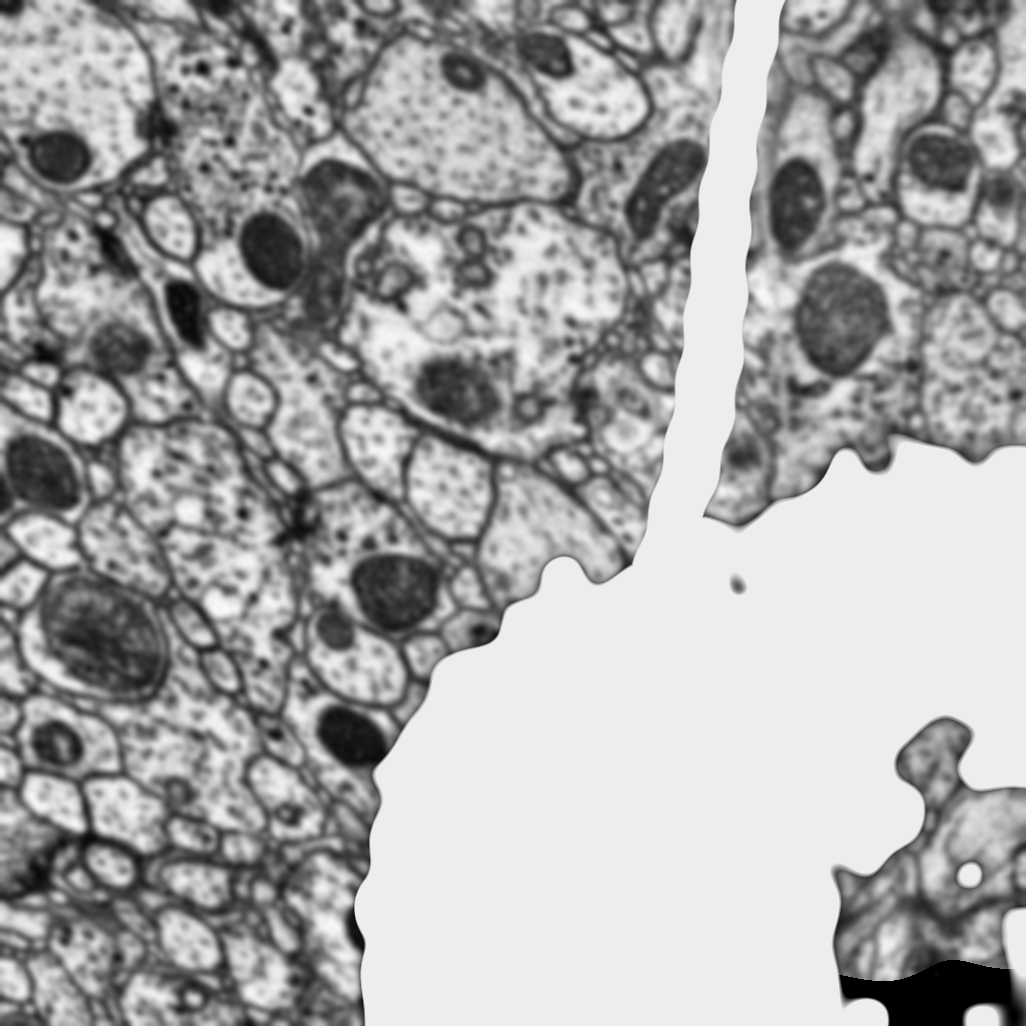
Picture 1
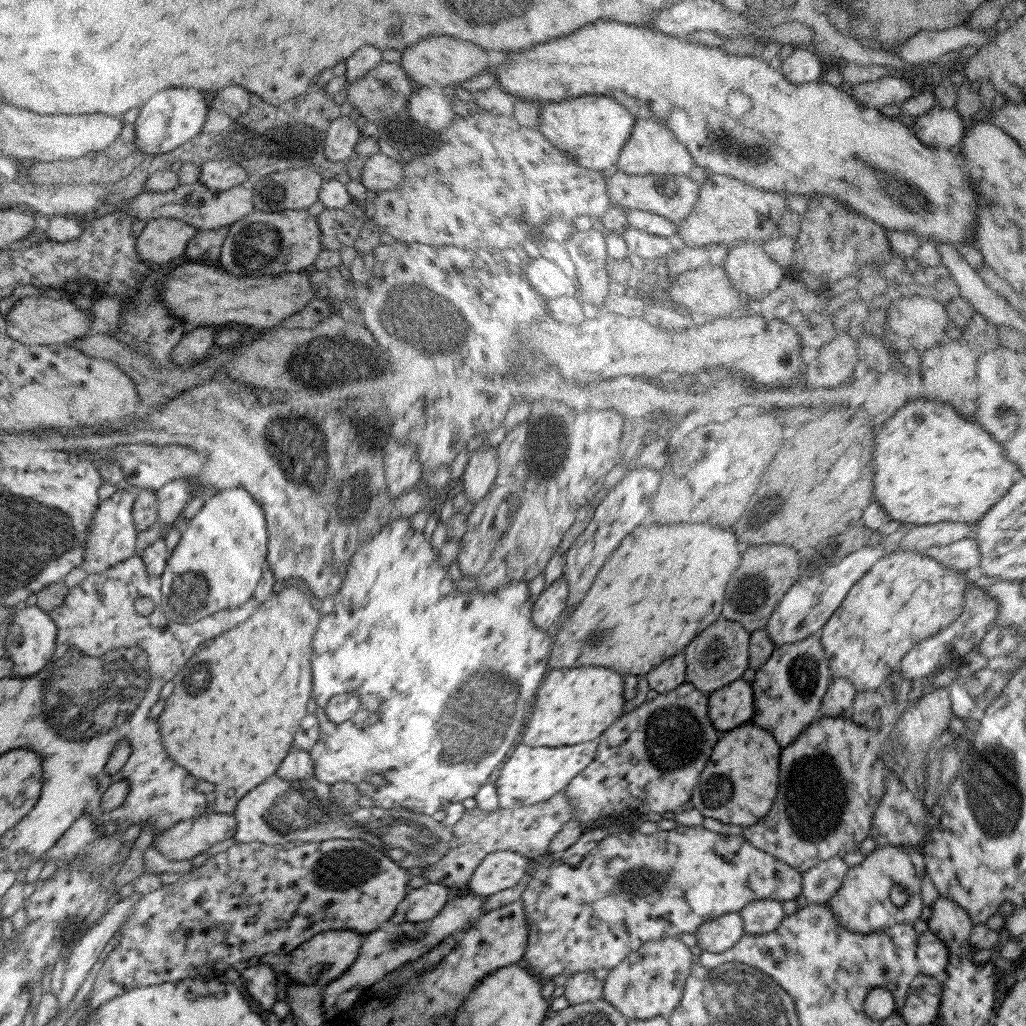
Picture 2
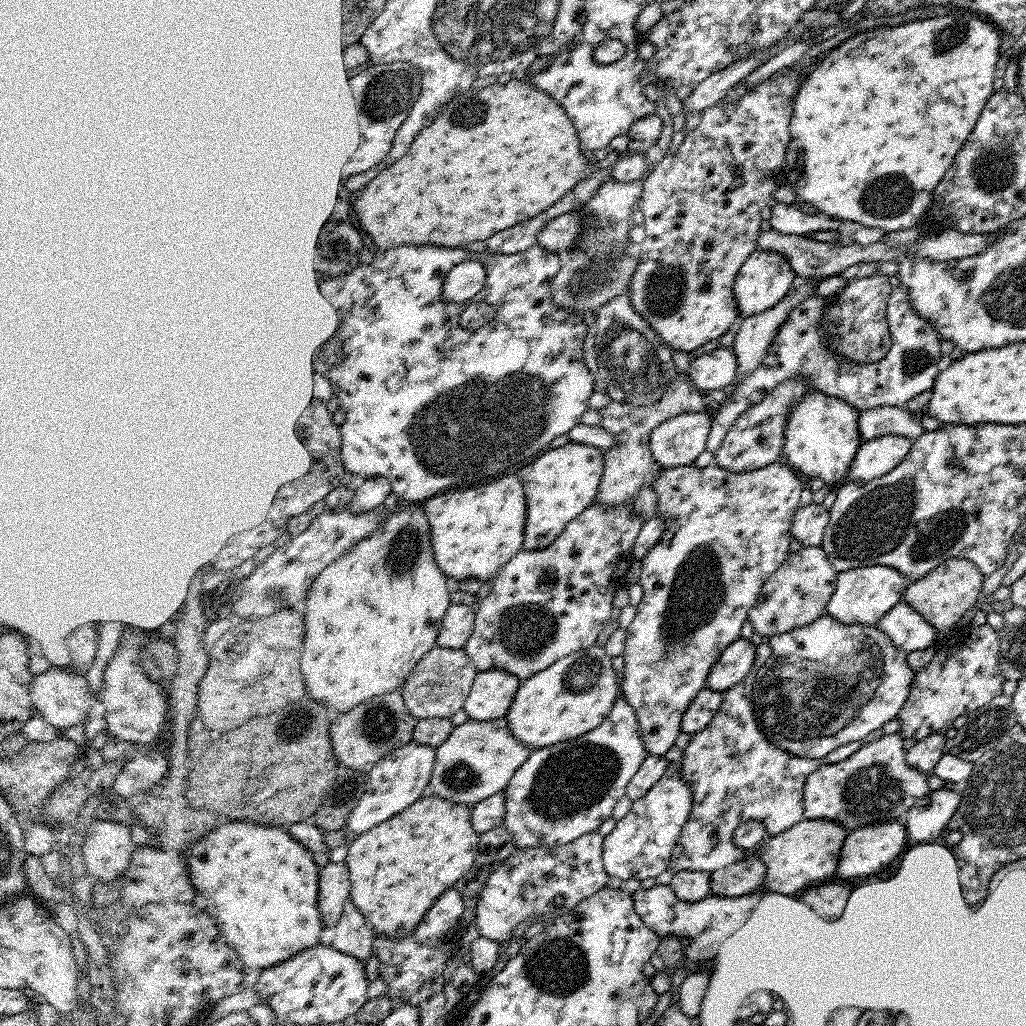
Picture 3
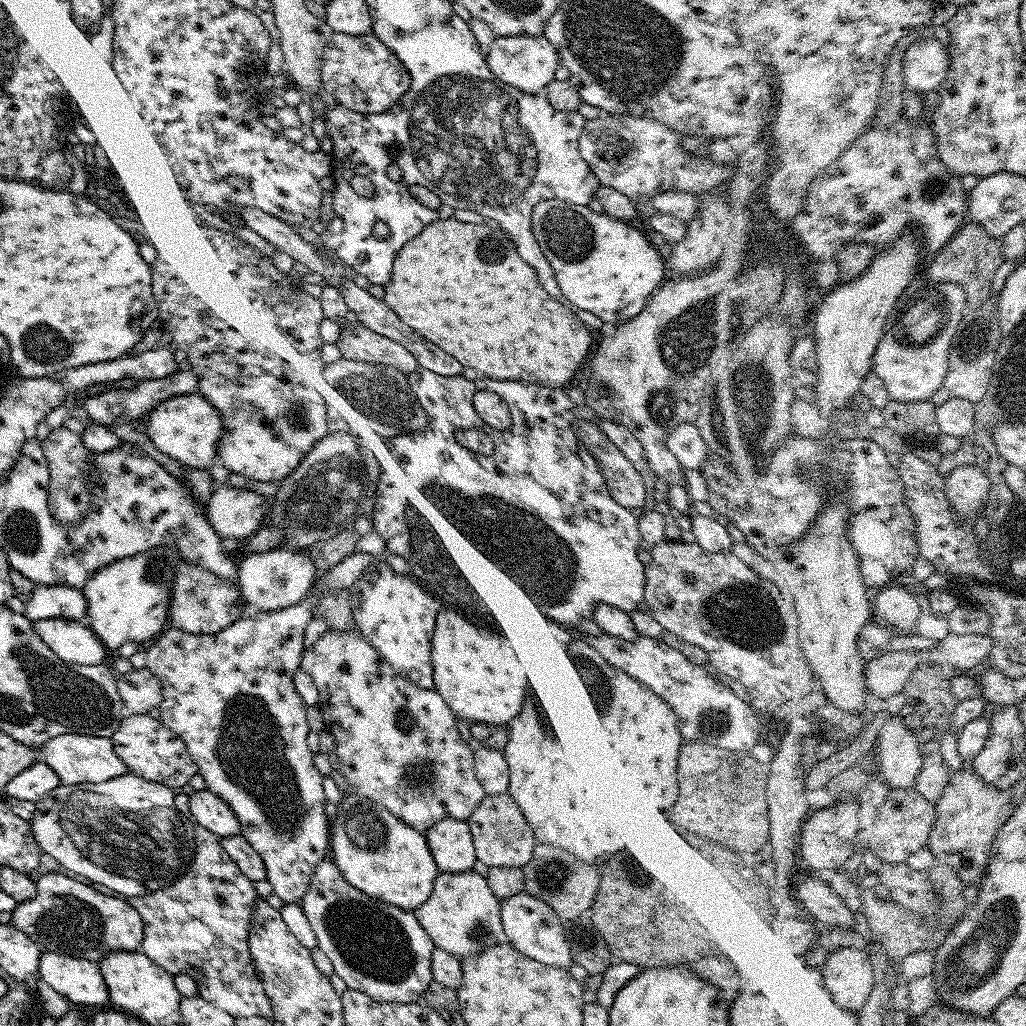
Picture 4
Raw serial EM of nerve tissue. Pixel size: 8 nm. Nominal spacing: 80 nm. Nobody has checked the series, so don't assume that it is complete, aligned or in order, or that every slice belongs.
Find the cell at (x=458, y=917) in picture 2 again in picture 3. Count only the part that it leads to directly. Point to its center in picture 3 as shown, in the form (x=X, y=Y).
(x=750, y=342)

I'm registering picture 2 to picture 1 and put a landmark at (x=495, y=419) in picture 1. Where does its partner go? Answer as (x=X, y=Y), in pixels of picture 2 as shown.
(x=505, y=685)

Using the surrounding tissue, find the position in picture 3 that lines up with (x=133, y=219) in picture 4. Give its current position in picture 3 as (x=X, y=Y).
(x=803, y=60)

